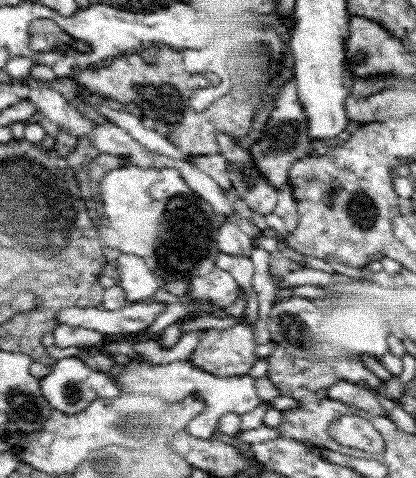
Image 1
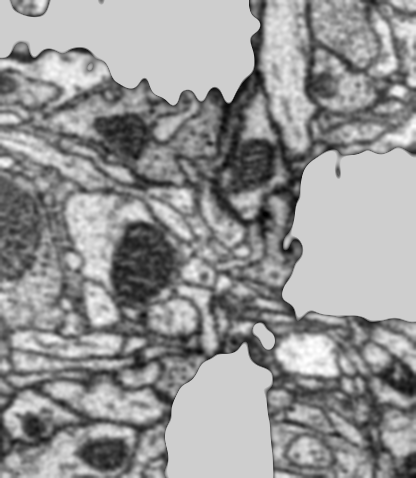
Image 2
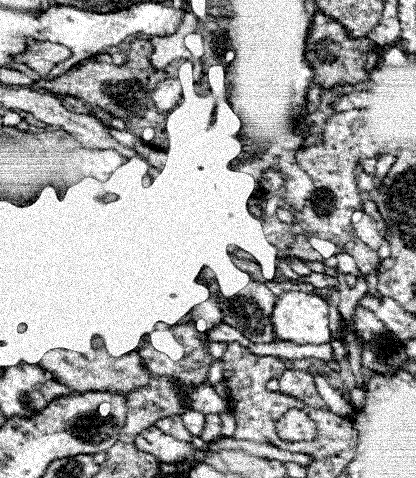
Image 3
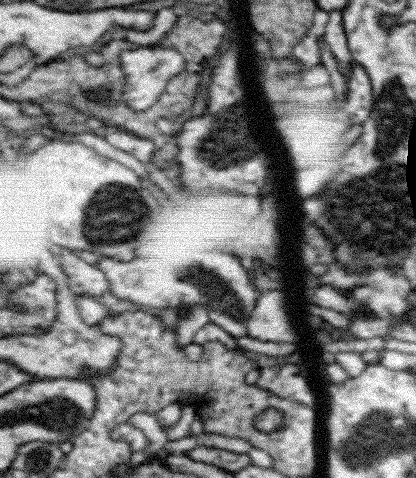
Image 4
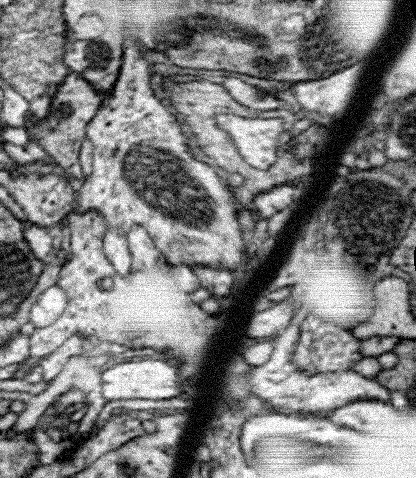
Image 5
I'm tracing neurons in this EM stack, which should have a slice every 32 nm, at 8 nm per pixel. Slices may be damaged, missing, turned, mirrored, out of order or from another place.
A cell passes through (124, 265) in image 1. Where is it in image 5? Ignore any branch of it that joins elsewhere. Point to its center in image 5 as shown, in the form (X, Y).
(270, 323)

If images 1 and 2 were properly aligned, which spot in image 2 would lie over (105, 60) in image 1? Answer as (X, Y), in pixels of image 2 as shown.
(68, 102)

